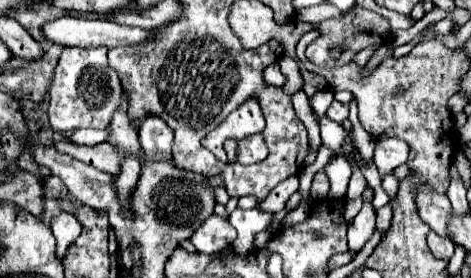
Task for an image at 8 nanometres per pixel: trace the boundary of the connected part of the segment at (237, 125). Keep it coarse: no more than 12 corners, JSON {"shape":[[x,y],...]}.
{"shape":[[240,106],[210,132],[204,146],[228,162],[224,142],[264,128],[260,108]]}

